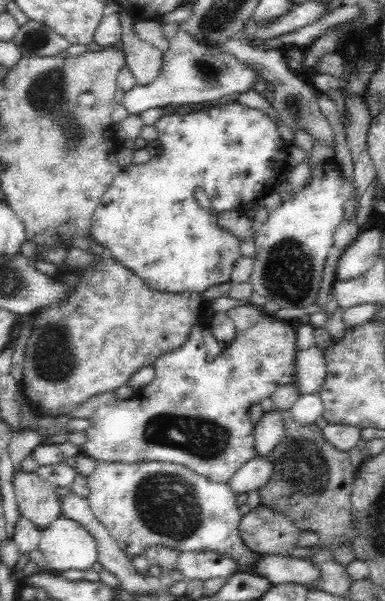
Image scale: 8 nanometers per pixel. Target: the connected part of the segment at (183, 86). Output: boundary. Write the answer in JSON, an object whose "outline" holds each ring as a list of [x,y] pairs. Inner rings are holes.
{"outline":[[[180,28],[175,36],[169,39],[170,48],[163,53],[163,62],[159,64],[159,69],[153,73],[152,78],[143,84],[137,84],[125,92],[123,105],[129,115],[142,113],[150,108],[165,107],[167,104],[198,104],[200,102],[217,101],[222,96],[228,96],[236,92],[242,93],[252,89],[252,83],[256,79],[262,79],[252,67],[240,62],[234,55],[222,51],[214,46],[202,45],[194,40],[190,34]]]}

